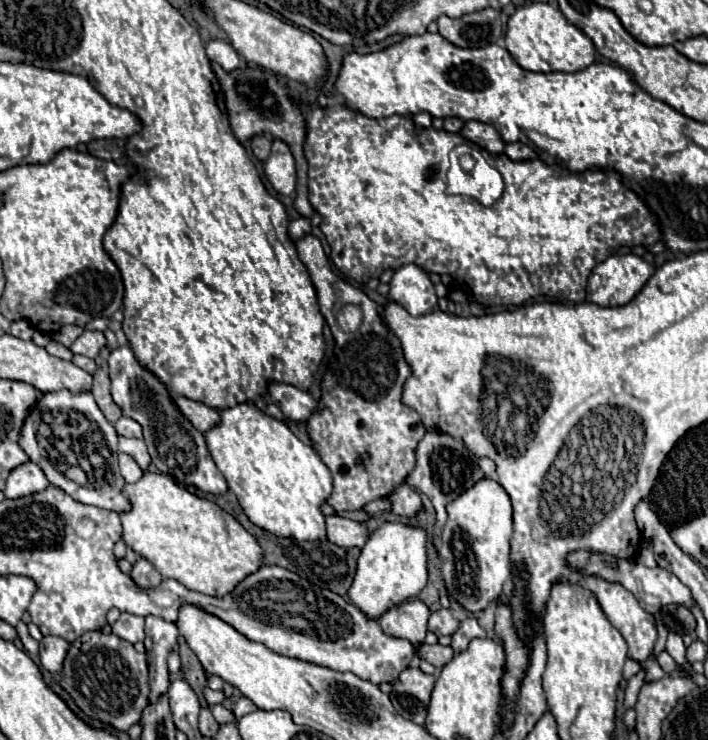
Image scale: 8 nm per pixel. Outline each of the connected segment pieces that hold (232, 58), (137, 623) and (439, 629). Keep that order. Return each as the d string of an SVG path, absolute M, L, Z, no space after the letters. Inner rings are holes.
M211 40L211 42L207 42L205 48L207 48L209 60L217 62L223 70L233 72L233 70L239 68L241 62L239 62L239 56L237 56L237 52L233 50L231 44L227 44L223 40Z
M123 612L119 616L119 620L113 624L113 634L131 644L141 642L143 640L143 618Z
M447 608L433 612L429 618L429 630L435 632L437 636L453 636L457 628L459 628L459 620Z

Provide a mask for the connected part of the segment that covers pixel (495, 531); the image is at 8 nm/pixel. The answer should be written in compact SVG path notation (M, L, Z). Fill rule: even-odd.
M481 478L469 490L459 494L447 506L447 522L441 534L439 558L443 564L443 580L453 598L471 612L485 610L491 600L503 594L505 584L511 580L509 540L513 534L513 508L505 488L491 480Z

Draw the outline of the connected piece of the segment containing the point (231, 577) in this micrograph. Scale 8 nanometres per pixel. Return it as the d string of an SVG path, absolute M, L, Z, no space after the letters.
M145 472L135 484L125 484L123 496L129 498L131 508L119 512L123 524L123 542L131 546L139 556L151 562L163 578L173 578L189 590L203 592L209 596L225 596L241 578L253 574L261 566L261 546L255 538L227 512L223 512L215 502L191 494L187 488L173 482L171 476L161 472Z

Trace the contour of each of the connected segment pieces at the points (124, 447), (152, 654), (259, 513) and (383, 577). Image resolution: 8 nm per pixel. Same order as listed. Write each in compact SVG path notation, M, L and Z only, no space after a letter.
M119 436L119 452L125 452L129 454L143 470L149 468L151 464L151 458L149 458L149 452L147 452L147 446L143 440L137 440L137 438L125 438L125 436Z
M157 616L145 618L145 648L149 660L149 702L157 702L169 688L169 672L167 672L167 656L177 644L179 630L175 624L165 622Z
M243 402L219 410L219 424L205 434L207 450L247 518L277 536L293 540L325 540L325 516L319 506L333 490L329 468L317 452L303 444L285 422L267 416L255 404Z
M385 522L379 526L361 548L357 558L357 572L347 590L351 602L369 618L377 620L397 600L409 600L417 596L427 584L427 534L421 528L411 528L397 522Z

